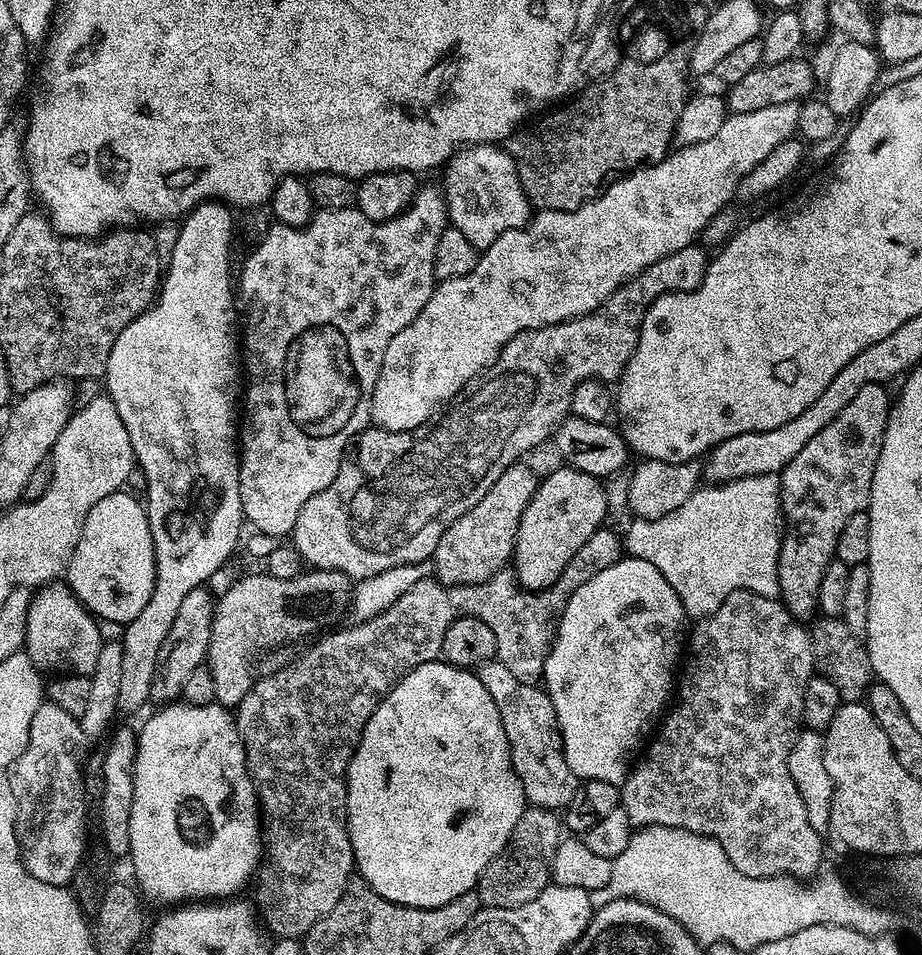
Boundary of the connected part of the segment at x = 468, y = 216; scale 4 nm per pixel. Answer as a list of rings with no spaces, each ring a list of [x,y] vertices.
[[[496,144],[461,147],[452,153],[443,172],[442,187],[448,219],[451,227],[462,230],[470,246],[478,250],[489,248],[499,236],[506,234],[506,230],[523,228],[532,219],[534,209],[522,190],[516,164],[503,147]]]

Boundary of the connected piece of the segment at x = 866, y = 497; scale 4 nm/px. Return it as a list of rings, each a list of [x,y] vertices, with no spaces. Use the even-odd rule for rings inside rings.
[[[883,384],[862,386],[854,399],[830,426],[818,430],[794,458],[779,473],[780,478],[780,511],[786,527],[780,538],[780,553],[778,554],[778,586],[780,587],[779,599],[788,613],[797,620],[807,621],[811,612],[817,611],[816,599],[818,598],[818,585],[822,582],[822,574],[826,574],[826,566],[836,555],[838,534],[842,534],[842,526],[846,526],[849,518],[854,514],[865,511],[870,502],[870,490],[876,463],[882,450],[884,431],[888,425],[890,411],[889,389]]]

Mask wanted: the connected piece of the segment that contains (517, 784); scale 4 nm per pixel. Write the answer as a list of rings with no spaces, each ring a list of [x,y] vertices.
[[[433,662],[418,666],[413,672],[405,674],[388,693],[380,699],[379,706],[370,714],[360,735],[358,746],[348,764],[348,802],[346,823],[348,837],[352,843],[352,858],[359,879],[376,891],[379,896],[402,906],[433,908],[446,902],[454,902],[462,894],[473,891],[480,883],[480,876],[490,866],[490,862],[506,846],[518,818],[522,818],[526,807],[522,782],[512,765],[510,746],[498,706],[490,698],[490,690],[482,686],[479,675],[467,668],[455,668],[447,662]]]

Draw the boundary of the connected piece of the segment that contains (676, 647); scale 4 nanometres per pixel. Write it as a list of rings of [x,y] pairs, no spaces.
[[[628,556],[614,562],[614,566],[606,566],[606,570],[594,574],[594,578],[590,578],[590,582],[582,582],[582,586],[578,586],[578,590],[574,590],[574,594],[566,602],[556,625],[556,639],[553,640],[552,649],[548,651],[548,657],[544,663],[542,684],[554,706],[554,714],[560,727],[560,737],[564,743],[566,766],[570,766],[570,770],[574,770],[577,781],[601,780],[620,786],[628,779],[629,771],[634,764],[634,757],[637,755],[636,747],[639,746],[644,731],[651,726],[652,720],[659,721],[662,713],[669,707],[670,697],[674,692],[674,673],[677,671],[676,659],[680,656],[680,643],[683,640],[685,643],[686,640],[684,623],[686,623],[684,607],[678,594],[674,594],[674,586],[670,586],[670,582],[666,582],[666,578],[662,578],[662,574],[658,574],[658,569],[650,566],[650,562],[642,562],[636,556]]]

